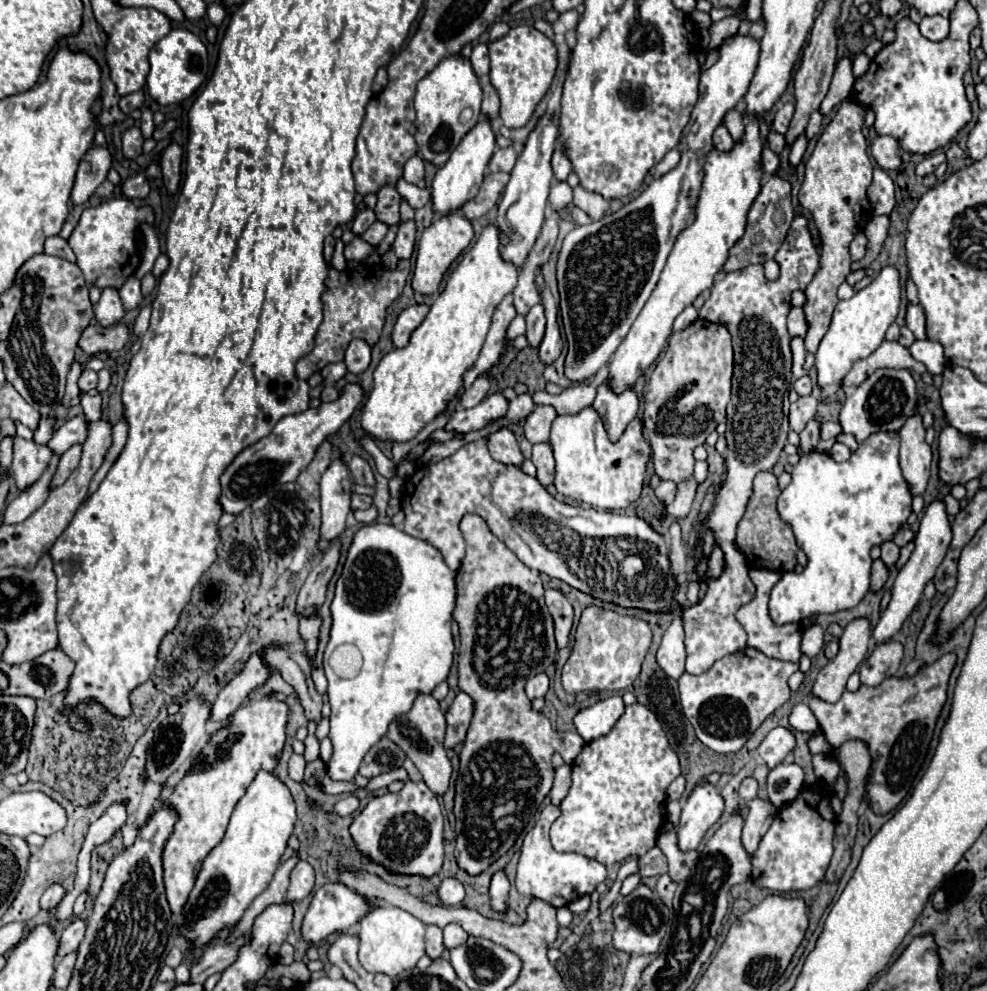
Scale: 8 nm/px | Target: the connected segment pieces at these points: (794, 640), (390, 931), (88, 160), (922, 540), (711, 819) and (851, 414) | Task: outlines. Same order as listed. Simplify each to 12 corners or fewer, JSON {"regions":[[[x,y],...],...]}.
{"regions":[[[752,569],[756,595],[736,613],[748,647],[800,659],[800,625],[772,625],[768,593],[778,571]],[[398,907],[360,919],[358,961],[398,975],[424,955],[426,925]],[[94,145],[82,157],[72,189],[86,203],[106,179],[112,157]],[[942,501],[926,509],[872,637],[900,631],[948,551]],[[700,783],[678,823],[680,851],[698,847],[720,819],[724,799]],[[906,369],[874,371],[838,423],[858,443],[898,433],[918,413]]]}

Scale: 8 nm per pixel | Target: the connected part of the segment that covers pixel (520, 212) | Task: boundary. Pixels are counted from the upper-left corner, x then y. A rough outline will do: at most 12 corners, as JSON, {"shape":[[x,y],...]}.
{"shape":[[542,117],[498,205],[500,257],[522,267],[544,223],[558,127]]}

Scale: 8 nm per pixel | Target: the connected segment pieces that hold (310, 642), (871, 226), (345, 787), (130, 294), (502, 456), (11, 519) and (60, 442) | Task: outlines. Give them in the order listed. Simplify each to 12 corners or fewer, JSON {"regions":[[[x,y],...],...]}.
{"regions":[[[300,617],[300,635],[306,655],[318,645],[320,617]],[[874,215],[864,227],[866,255],[851,269],[866,269],[886,241],[890,219]],[[324,777],[320,789],[324,793],[352,793],[356,785],[348,781],[332,781]],[[132,275],[120,289],[126,309],[136,309],[142,303],[140,281]],[[508,427],[488,435],[496,461],[518,467],[524,461]],[[52,455],[42,477],[4,511],[4,523],[20,523],[48,497],[58,467]],[[84,415],[68,419],[48,441],[62,455],[74,443],[86,441]]]}

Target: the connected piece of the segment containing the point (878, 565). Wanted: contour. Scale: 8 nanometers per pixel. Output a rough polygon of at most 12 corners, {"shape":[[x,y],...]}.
{"shape":[[882,559],[872,563],[872,591],[880,591],[888,579]]}

